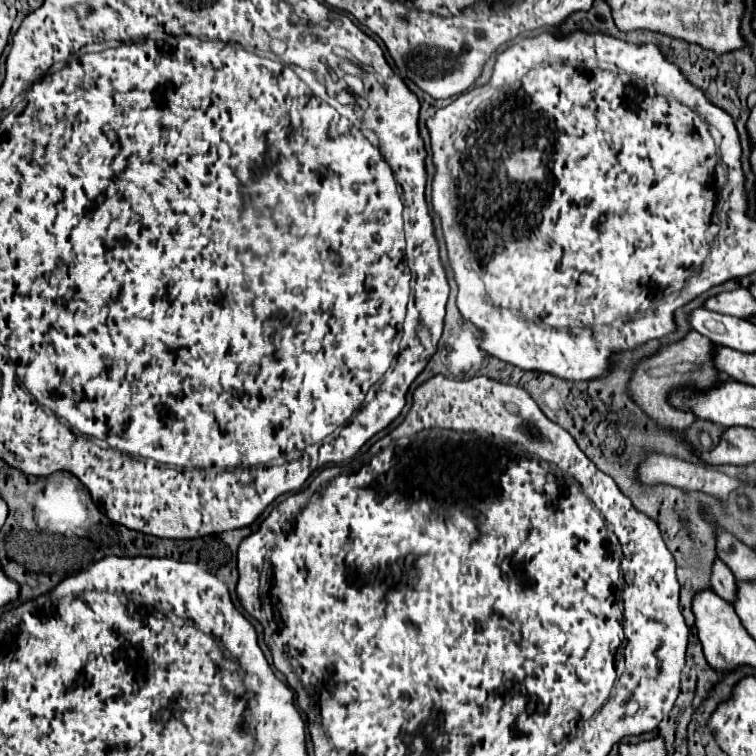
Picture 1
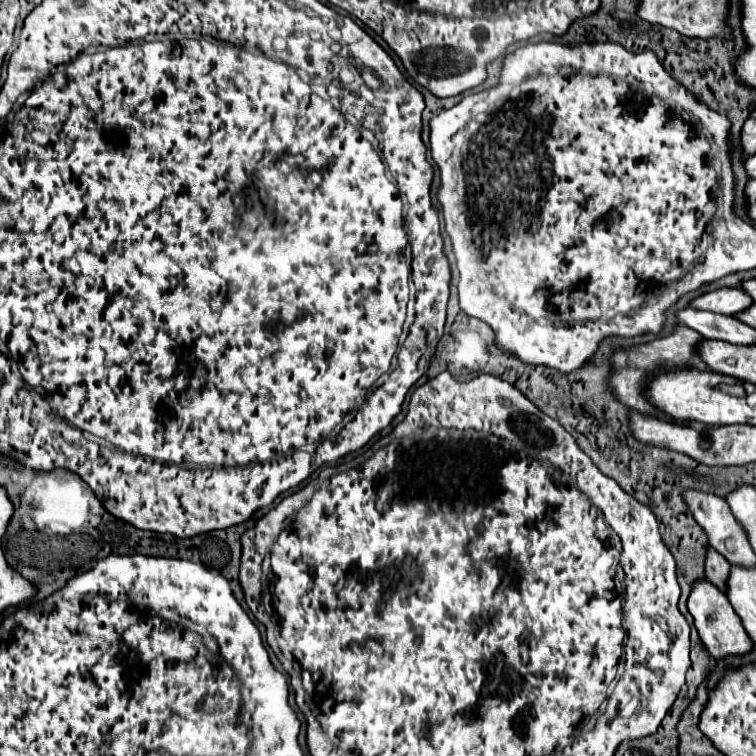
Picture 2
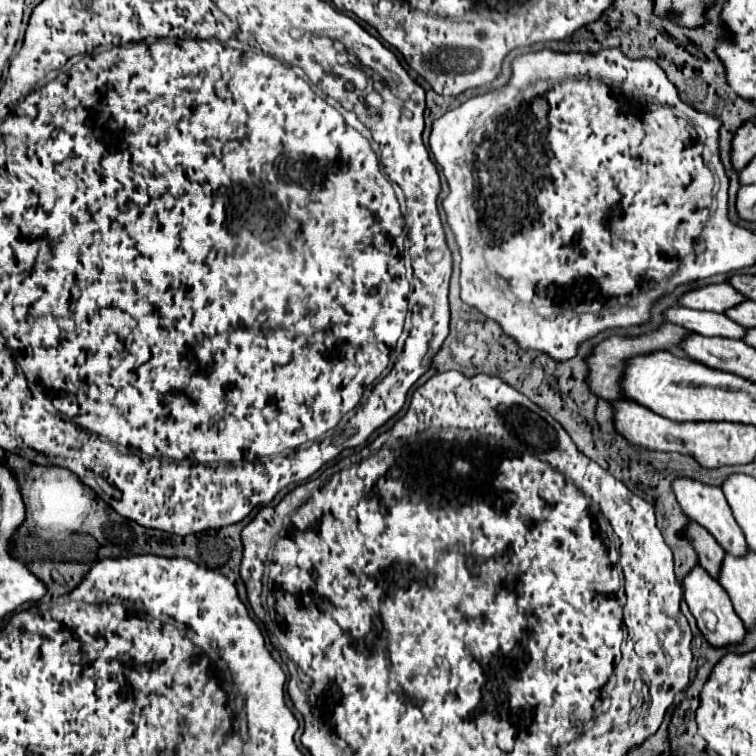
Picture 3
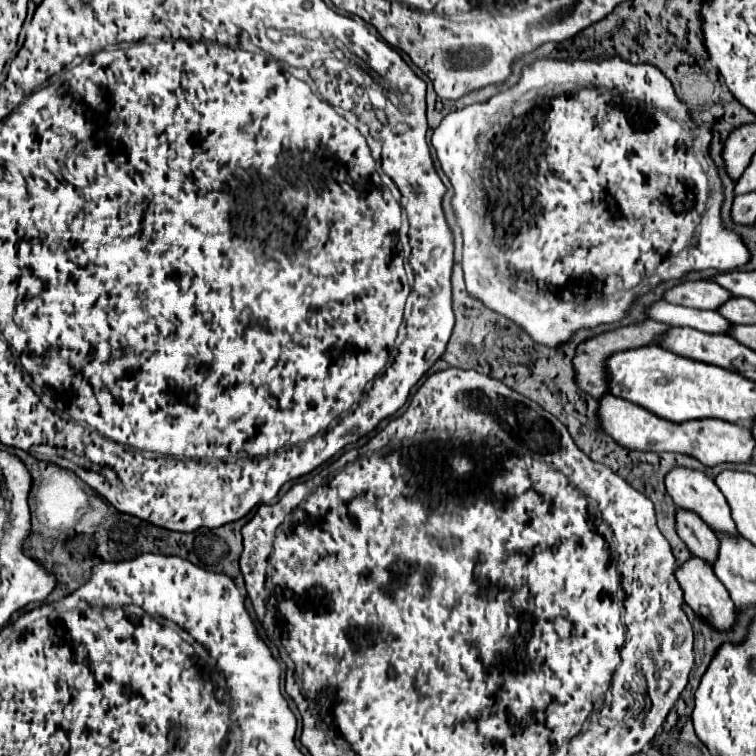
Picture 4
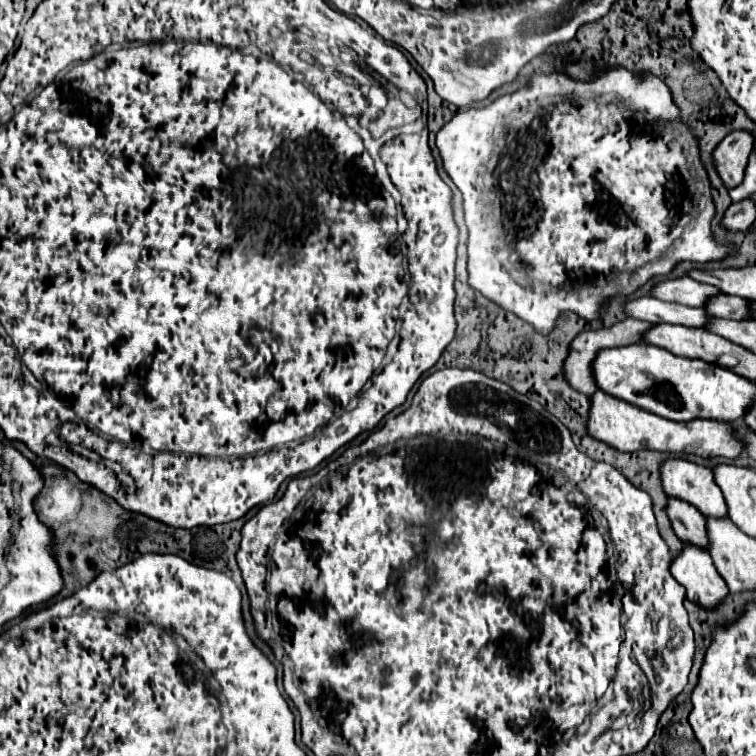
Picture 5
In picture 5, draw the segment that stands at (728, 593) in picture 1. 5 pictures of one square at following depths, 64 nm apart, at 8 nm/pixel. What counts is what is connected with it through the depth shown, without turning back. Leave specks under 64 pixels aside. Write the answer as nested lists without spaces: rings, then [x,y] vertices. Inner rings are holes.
[[[668,498],[668,516],[676,536],[684,544],[702,546],[708,550],[708,534],[706,534],[706,518],[688,502],[678,498]]]

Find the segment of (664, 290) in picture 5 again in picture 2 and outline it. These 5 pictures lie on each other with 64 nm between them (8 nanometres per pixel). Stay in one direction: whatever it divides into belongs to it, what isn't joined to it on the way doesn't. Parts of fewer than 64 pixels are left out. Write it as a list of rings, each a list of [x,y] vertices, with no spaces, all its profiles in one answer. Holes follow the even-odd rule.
[[[720,288],[698,296],[690,306],[698,310],[712,310],[718,314],[738,314],[752,306],[752,298],[742,288]]]

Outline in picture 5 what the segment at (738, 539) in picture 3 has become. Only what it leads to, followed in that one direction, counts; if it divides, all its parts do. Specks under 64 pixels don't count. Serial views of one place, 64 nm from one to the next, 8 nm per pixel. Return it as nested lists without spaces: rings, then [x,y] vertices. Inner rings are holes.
[[[666,460],[662,464],[662,484],[668,496],[676,496],[696,506],[706,518],[726,518],[728,506],[714,482],[714,474],[698,464],[678,460]]]

